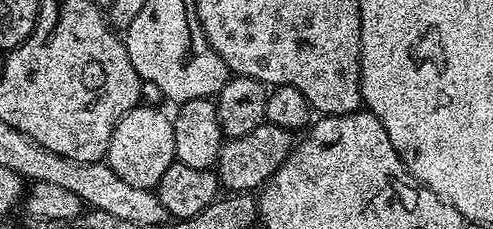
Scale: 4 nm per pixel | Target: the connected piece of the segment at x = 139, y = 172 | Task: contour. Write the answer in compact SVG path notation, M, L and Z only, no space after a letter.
M136 106L118 120L112 133L106 161L114 173L122 176L126 184L134 184L134 188L153 189L162 180L166 168L176 161L172 118L162 111L155 106Z

